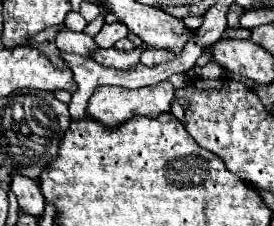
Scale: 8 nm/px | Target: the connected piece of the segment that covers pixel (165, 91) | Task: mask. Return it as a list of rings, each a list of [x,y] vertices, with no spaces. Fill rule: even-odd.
[[[167,80],[159,82],[157,86],[145,86],[141,90],[117,90],[117,86],[101,86],[89,98],[87,116],[93,116],[95,122],[99,122],[107,128],[117,128],[133,116],[151,116],[151,118],[155,118],[157,114],[171,110],[173,92],[175,92],[175,88]]]

